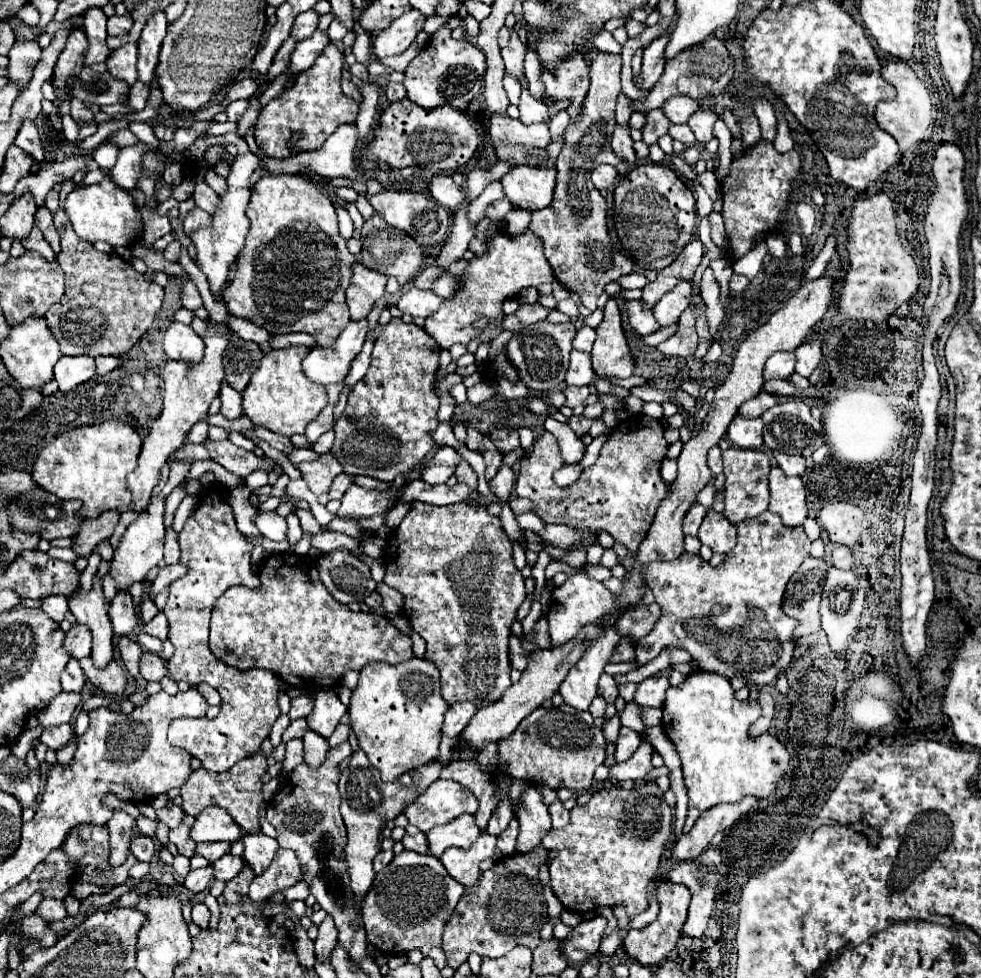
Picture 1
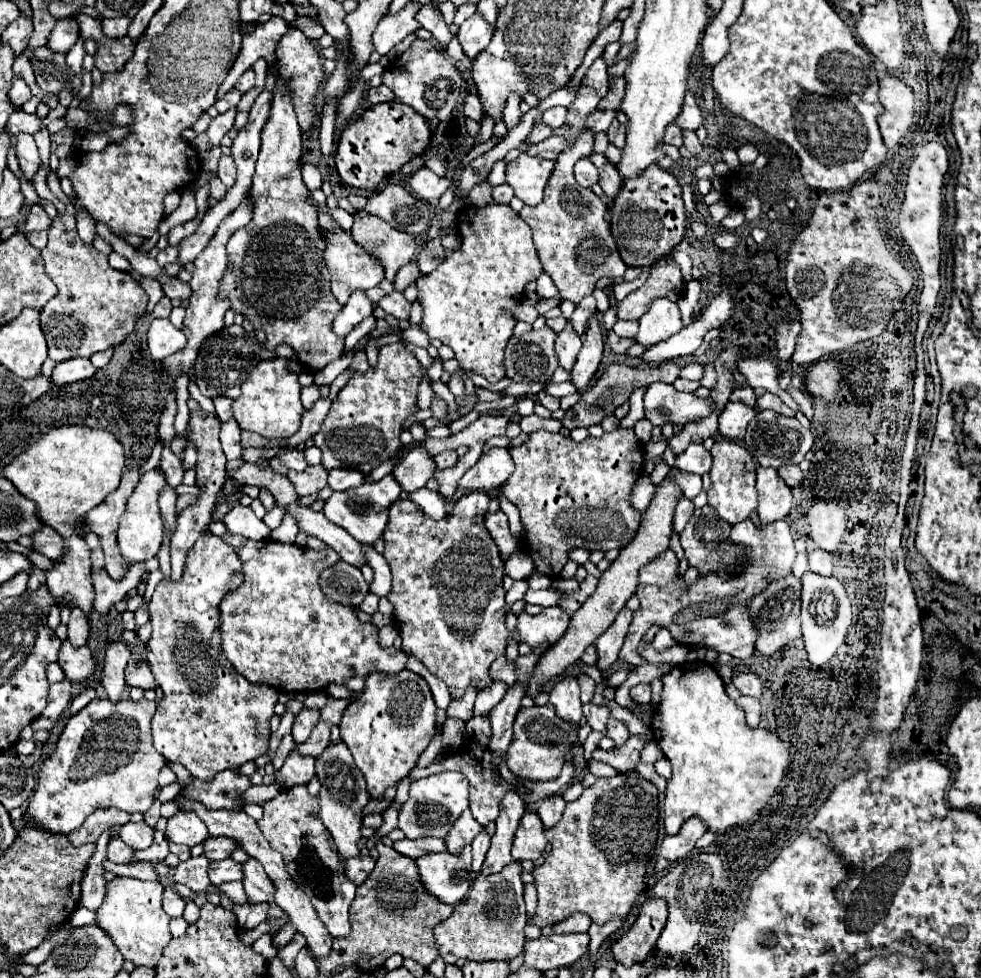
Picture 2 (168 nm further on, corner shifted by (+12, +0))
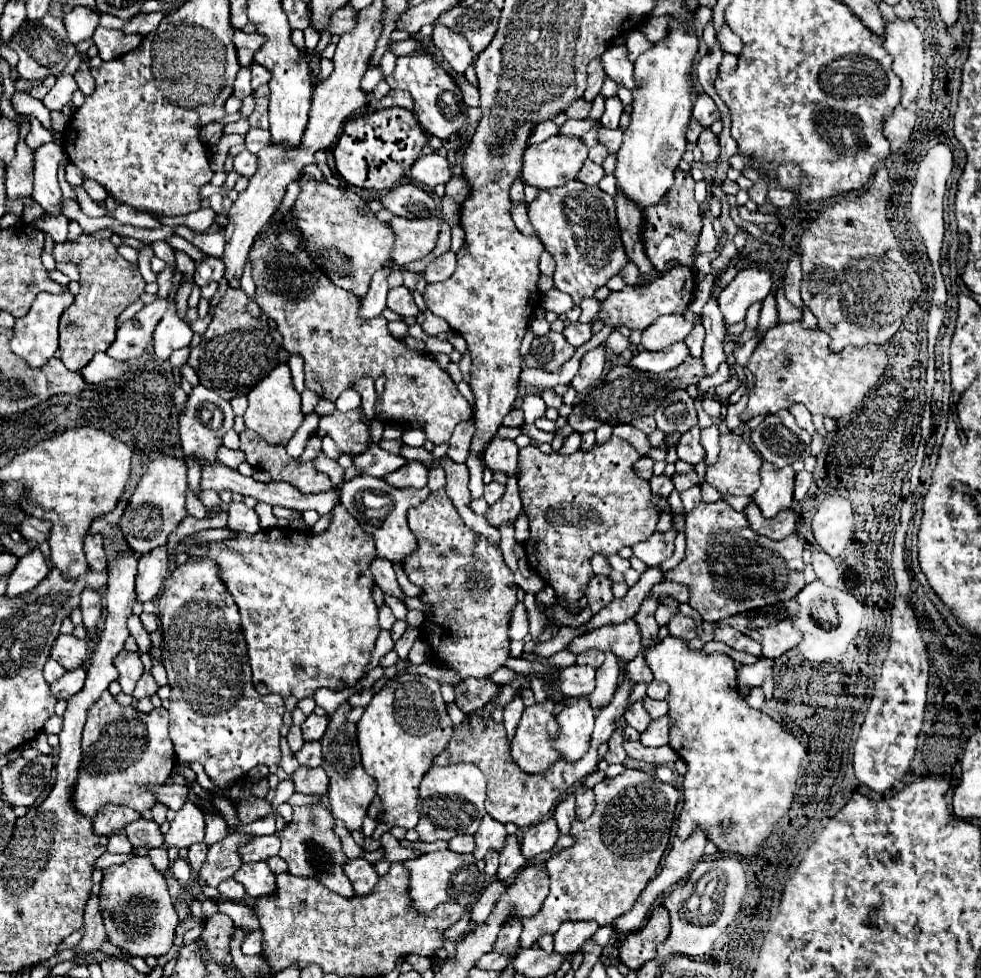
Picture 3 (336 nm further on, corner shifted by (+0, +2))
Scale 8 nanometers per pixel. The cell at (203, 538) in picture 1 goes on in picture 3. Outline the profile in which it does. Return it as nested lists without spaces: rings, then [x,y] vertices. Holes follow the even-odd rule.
[[[190,557],[164,581],[158,599],[162,623],[162,657],[168,671],[170,693],[170,739],[178,761],[198,761],[216,785],[242,779],[258,763],[278,765],[280,761],[280,727],[286,711],[284,699],[264,697],[252,685],[252,671],[246,657],[246,645],[240,629],[240,613],[232,593],[220,579],[220,567],[212,559]]]

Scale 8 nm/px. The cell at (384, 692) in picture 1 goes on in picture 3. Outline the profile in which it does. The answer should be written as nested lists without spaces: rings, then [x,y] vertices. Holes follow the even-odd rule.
[[[412,673],[392,677],[372,697],[356,727],[362,765],[366,773],[378,781],[378,797],[382,799],[382,815],[378,821],[414,829],[418,823],[418,785],[432,767],[432,759],[442,753],[454,731],[440,693],[440,683],[426,675]]]

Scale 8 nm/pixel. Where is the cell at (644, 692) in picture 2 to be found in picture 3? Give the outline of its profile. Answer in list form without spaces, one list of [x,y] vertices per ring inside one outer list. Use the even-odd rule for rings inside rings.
[[[652,681],[652,683],[648,685],[646,695],[648,695],[650,699],[666,699],[666,695],[668,695],[668,685],[666,685],[666,683],[660,683],[660,681]]]

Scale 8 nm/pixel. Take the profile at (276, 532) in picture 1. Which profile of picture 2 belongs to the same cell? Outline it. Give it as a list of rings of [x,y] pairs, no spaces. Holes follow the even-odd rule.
[[[234,505],[224,517],[224,525],[230,533],[238,533],[252,541],[262,541],[270,537],[270,529],[264,525],[264,521],[260,521],[254,511],[244,505]]]

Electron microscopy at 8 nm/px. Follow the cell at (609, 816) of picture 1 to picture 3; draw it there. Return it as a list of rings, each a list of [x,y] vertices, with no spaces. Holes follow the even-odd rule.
[[[624,769],[622,775],[614,779],[604,779],[594,785],[596,807],[588,819],[576,819],[570,829],[570,837],[574,837],[574,845],[552,855],[544,865],[550,877],[550,893],[542,905],[542,909],[524,921],[522,931],[522,947],[532,947],[546,933],[556,933],[564,921],[580,921],[594,919],[598,925],[612,925],[616,917],[630,911],[636,903],[638,895],[644,891],[650,879],[656,877],[660,857],[666,851],[670,839],[670,827],[674,819],[674,809],[678,803],[678,791],[674,785],[660,781],[652,773],[644,773],[638,769]]]

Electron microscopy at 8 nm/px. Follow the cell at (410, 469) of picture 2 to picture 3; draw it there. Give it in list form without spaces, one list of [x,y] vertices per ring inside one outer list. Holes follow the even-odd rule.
[[[408,461],[402,469],[390,473],[386,481],[394,487],[414,487],[414,489],[424,489],[428,483],[428,467],[424,467],[420,461]]]

